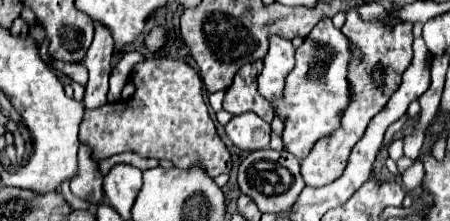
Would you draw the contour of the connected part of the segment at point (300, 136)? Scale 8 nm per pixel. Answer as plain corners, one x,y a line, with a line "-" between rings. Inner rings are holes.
328,16
310,30
310,36
306,36
304,44
296,50
296,66
286,76
284,98
274,104
276,112
284,118
282,140
286,150
296,158
310,154
318,138
326,138
340,128
342,112
348,108
352,98
350,82
346,80
346,70
352,58
354,48
350,40
346,40
346,36
332,24
332,18

